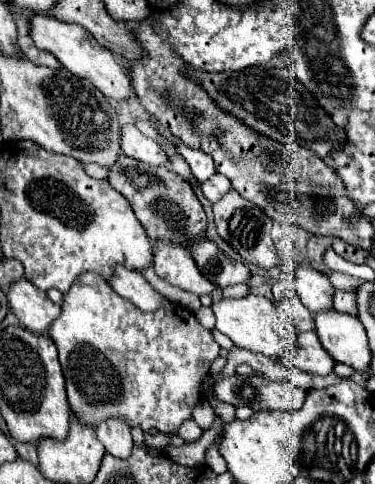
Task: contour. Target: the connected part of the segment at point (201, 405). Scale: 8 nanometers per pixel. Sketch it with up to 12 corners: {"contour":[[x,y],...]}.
{"contour":[[205,399],[193,409],[193,419],[201,429],[209,429],[215,411]]}

